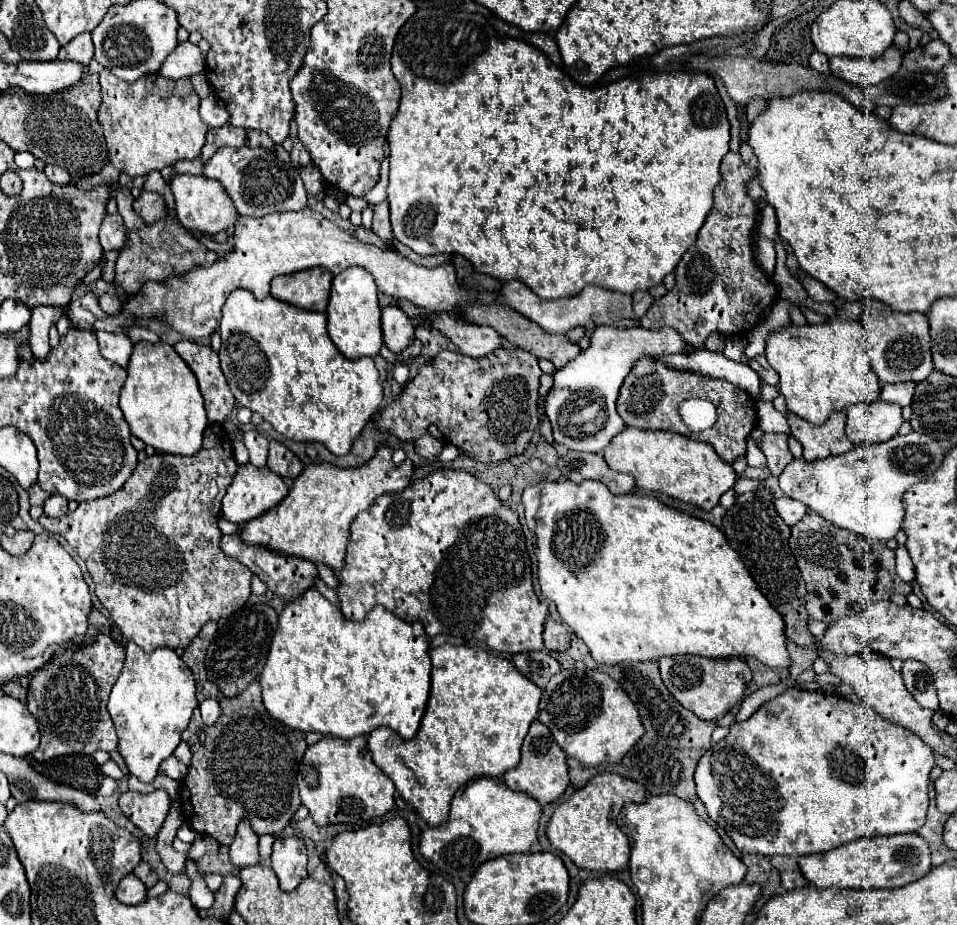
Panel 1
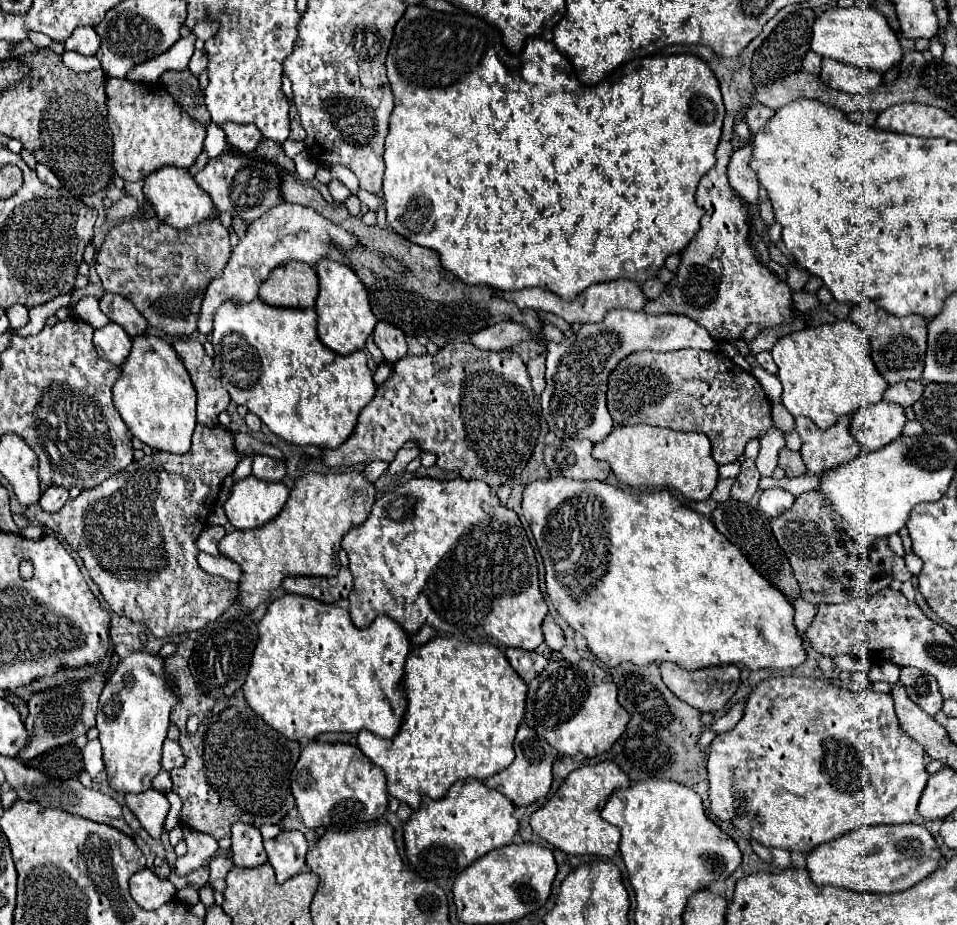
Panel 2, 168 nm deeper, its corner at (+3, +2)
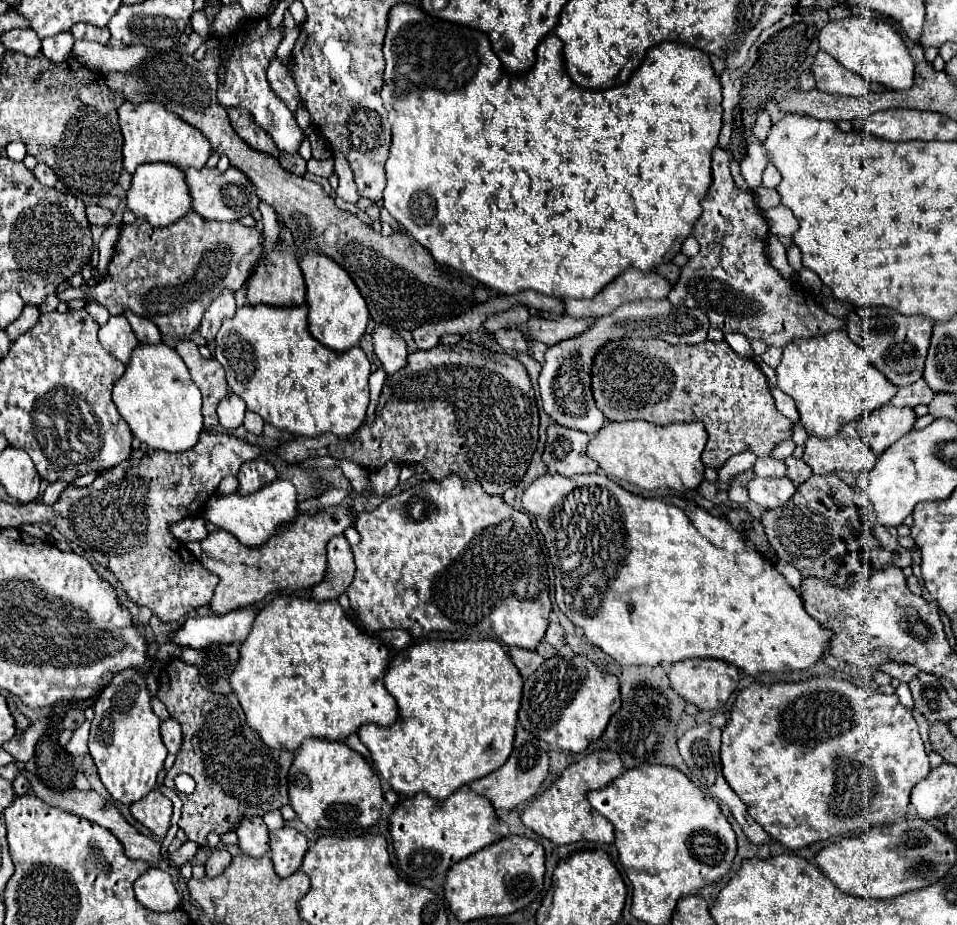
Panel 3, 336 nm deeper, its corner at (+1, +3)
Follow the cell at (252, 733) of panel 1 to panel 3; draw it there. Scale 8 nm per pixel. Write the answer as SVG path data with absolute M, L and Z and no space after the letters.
M172 659L158 677L156 699L168 707L168 713L180 723L184 735L182 753L178 753L174 767L166 773L164 785L176 791L174 779L180 773L188 773L196 781L194 793L186 795L176 791L182 799L178 825L190 841L204 845L208 833L222 835L236 831L246 817L264 817L270 811L280 811L284 805L290 805L288 771L294 753L264 745L258 733L246 723L246 715L234 693L216 695L202 689L198 669L180 659Z

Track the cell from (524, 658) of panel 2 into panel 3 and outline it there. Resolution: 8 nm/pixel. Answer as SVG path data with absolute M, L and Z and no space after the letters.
M510 647L508 653L510 653L512 663L516 665L516 669L520 671L520 675L524 679L530 677L544 663L544 657L538 655L536 651L528 651L528 649L520 649L520 647Z

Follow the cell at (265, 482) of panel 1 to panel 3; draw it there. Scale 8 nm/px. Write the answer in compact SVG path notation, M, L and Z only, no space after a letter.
M276 479L274 483L258 489L252 495L238 495L238 493L230 493L230 495L222 495L222 497L212 497L206 503L206 509L202 513L202 517L210 523L214 523L216 527L230 531L232 535L236 535L244 545L248 547L258 547L260 543L268 541L270 535L276 533L276 527L282 523L290 523L298 513L298 503L296 503L296 487L290 481L282 481Z

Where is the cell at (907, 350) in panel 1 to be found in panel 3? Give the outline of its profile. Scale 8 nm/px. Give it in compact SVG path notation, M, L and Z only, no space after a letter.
M856 305L846 317L846 331L868 355L868 361L896 387L912 385L922 377L924 359L932 337L932 319L924 315L902 315L890 307Z

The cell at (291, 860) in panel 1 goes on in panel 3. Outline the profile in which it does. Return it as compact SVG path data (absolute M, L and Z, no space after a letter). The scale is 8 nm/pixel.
M282 827L270 833L270 859L280 877L290 877L300 869L306 849L308 839L292 827Z

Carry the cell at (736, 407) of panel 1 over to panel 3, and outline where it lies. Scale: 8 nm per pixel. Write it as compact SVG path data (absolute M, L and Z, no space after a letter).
M662 339L610 341L610 345L598 351L592 373L592 389L596 405L608 421L642 419L656 425L692 421L704 423L708 431L708 445L702 453L702 463L706 467L720 469L732 455L738 455L742 451L754 451L758 457L768 457L778 441L792 437L792 421L776 409L764 373L752 359L734 353L726 341L704 341L698 345L674 347Z

